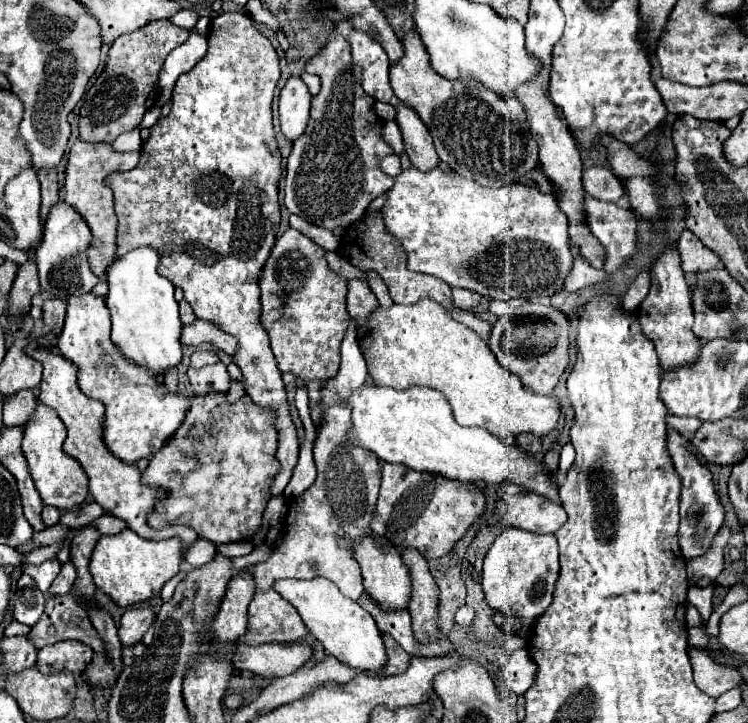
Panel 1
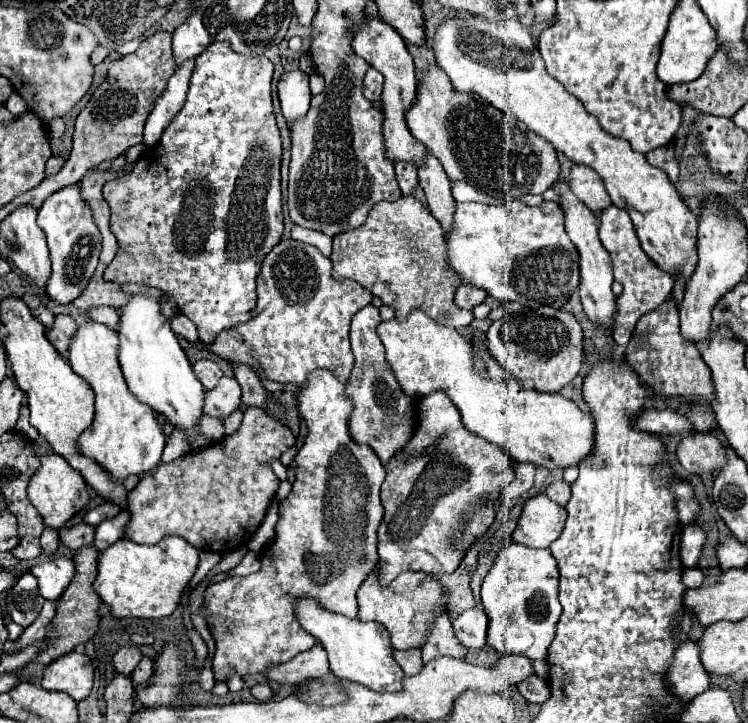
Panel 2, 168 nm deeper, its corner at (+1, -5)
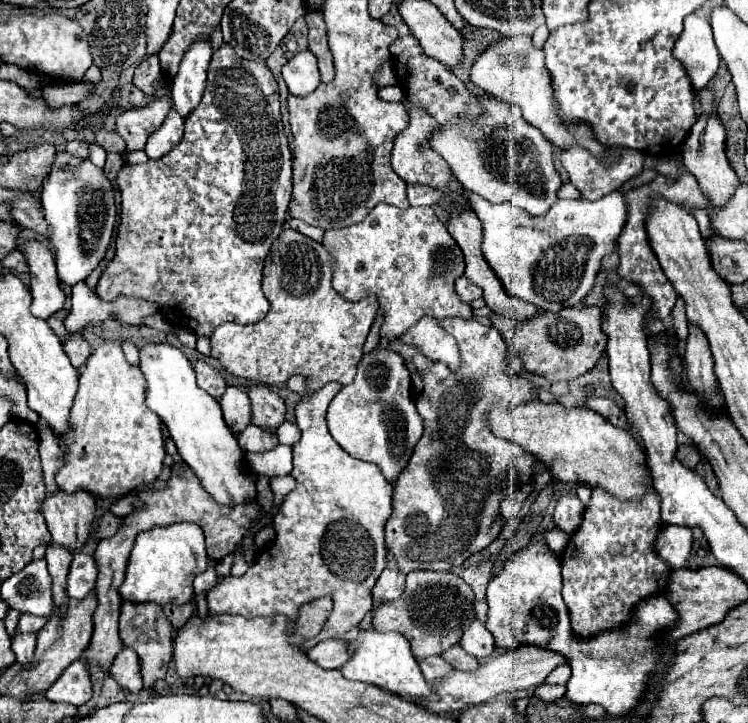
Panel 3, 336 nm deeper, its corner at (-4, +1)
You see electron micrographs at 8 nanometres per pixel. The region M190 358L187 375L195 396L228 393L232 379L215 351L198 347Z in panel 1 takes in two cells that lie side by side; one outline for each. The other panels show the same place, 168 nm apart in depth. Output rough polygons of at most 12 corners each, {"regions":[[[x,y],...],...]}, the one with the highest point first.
{"regions":[[[199,347],[190,358],[190,368],[215,365],[220,358],[215,351]],[[221,362],[187,375],[195,396],[227,394],[232,383]]]}

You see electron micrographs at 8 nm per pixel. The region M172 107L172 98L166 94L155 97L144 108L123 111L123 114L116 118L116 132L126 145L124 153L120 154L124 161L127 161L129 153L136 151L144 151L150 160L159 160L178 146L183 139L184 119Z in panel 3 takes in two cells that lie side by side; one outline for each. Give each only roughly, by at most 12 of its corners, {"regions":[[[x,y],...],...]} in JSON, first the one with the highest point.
{"regions":[[[166,94],[144,108],[123,111],[116,132],[126,145],[120,154],[144,151],[172,107]],[[172,109],[147,139],[150,160],[169,154],[183,139],[184,119]]]}

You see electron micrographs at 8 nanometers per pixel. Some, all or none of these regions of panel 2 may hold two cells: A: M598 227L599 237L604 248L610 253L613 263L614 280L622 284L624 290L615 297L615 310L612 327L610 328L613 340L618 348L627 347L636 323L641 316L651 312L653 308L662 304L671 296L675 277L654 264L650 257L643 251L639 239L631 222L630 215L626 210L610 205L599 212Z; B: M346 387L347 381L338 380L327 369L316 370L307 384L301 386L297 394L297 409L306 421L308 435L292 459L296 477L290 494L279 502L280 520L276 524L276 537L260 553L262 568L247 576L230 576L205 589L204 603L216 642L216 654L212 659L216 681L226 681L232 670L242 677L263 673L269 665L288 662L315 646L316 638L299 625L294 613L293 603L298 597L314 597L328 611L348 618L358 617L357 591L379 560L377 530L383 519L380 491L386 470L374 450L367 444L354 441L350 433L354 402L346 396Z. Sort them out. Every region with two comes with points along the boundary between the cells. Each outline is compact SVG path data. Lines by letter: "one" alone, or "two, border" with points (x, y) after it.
A: one
B: one

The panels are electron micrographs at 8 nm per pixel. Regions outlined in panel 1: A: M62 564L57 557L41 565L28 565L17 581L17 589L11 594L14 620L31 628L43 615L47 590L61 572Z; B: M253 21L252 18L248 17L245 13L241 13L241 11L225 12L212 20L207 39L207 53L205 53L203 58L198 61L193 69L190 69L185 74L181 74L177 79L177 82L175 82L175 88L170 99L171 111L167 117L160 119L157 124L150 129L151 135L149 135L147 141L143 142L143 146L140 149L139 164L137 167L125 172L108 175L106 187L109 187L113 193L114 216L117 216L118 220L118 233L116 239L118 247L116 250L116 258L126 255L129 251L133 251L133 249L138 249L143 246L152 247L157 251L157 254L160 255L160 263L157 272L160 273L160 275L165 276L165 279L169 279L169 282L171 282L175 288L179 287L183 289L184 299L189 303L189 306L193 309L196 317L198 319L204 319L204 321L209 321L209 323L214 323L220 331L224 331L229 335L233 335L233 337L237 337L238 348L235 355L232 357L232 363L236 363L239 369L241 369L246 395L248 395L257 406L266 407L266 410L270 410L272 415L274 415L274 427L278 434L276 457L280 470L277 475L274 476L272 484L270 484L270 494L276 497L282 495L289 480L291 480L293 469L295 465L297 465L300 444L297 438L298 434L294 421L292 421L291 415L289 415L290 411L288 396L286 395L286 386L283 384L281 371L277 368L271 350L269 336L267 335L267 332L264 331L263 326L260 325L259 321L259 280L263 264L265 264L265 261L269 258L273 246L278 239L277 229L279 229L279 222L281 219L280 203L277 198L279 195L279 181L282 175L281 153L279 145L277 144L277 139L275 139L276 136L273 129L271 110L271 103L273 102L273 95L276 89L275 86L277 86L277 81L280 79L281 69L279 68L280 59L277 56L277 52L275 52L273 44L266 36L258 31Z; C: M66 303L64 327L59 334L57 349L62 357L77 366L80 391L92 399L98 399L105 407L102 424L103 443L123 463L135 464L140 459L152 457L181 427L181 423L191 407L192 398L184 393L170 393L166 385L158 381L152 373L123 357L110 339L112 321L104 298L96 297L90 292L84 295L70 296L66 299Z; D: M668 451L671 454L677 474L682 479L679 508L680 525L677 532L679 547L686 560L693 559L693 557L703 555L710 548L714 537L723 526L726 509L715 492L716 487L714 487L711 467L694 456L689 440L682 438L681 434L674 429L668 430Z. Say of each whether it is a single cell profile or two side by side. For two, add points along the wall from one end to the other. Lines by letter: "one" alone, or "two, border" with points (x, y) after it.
A: two, border (23, 572), (28, 574), (36, 586), (44, 593)
B: one
C: one
D: one

